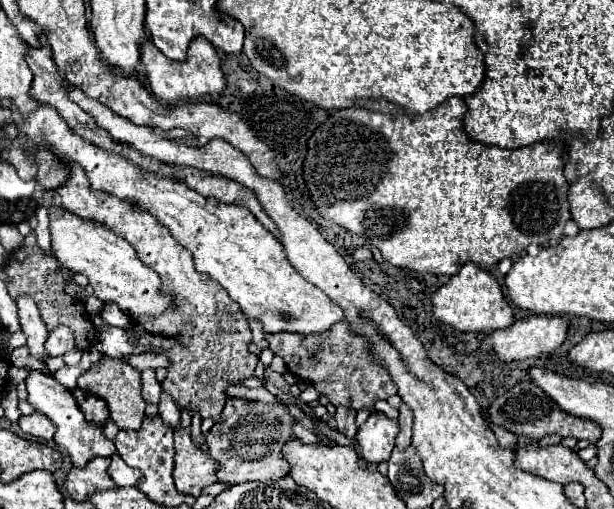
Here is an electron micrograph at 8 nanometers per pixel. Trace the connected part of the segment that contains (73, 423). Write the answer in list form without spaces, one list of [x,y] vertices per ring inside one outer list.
[[[30,370],[28,378],[26,378],[26,390],[28,390],[30,406],[34,406],[34,410],[46,414],[50,418],[50,422],[54,422],[54,426],[56,426],[54,442],[70,456],[70,460],[76,466],[84,466],[94,456],[112,456],[116,452],[114,442],[104,436],[100,426],[96,426],[94,422],[86,422],[72,392],[66,390],[56,378],[50,378],[50,374],[42,374],[38,370]]]

